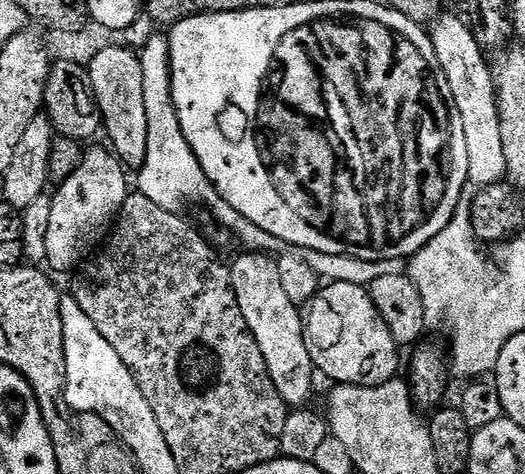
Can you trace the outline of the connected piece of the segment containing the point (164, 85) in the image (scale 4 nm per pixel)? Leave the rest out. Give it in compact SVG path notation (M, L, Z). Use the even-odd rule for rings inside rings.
M162 33L150 36L146 45L139 50L138 56L142 67L142 95L147 135L145 158L137 170L138 179L136 181L135 178L134 181L137 192L146 195L152 203L157 203L163 210L172 212L177 210L176 205L186 205L189 201L203 204L206 208L212 209L217 221L226 229L231 229L234 235L239 233L240 225L236 227L236 221L241 221L243 217L238 215L230 203L226 203L218 195L217 189L202 171L201 164L193 156L192 148L182 135L177 111L173 107L171 61L167 36Z

